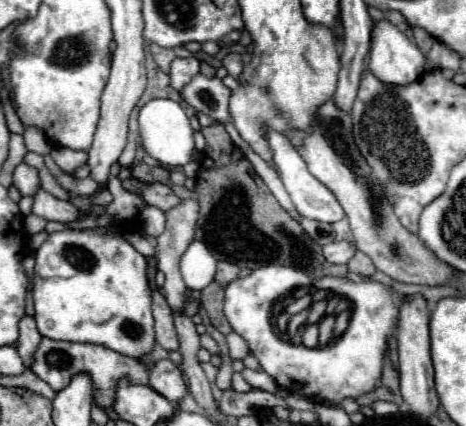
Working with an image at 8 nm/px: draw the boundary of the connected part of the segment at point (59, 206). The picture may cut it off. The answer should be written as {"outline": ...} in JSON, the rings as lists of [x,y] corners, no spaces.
{"outline":[[[39,189],[35,193],[35,203],[33,203],[33,215],[39,215],[47,221],[61,221],[61,223],[71,223],[81,219],[81,211],[69,203],[69,201],[61,201],[55,199],[53,195],[49,195],[47,191]]]}

